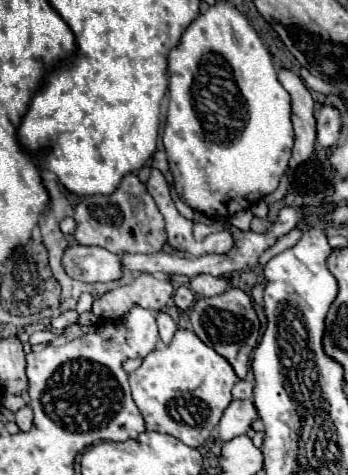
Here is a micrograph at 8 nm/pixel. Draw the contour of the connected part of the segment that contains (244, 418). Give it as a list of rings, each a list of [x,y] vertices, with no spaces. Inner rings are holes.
[[[251,399],[231,401],[227,411],[223,413],[223,417],[219,421],[219,427],[217,427],[219,439],[221,441],[231,441],[233,437],[245,435],[247,429],[251,427],[253,419],[257,419],[257,411],[255,411]]]

